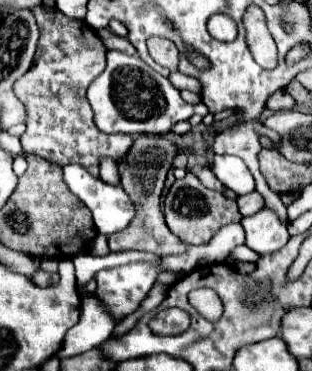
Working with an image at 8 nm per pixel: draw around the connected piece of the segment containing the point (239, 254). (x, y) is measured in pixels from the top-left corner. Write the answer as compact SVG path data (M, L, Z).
M237 246L235 250L231 250L231 258L233 258L233 262L253 262L253 264L259 262L259 254L255 254L247 246Z

